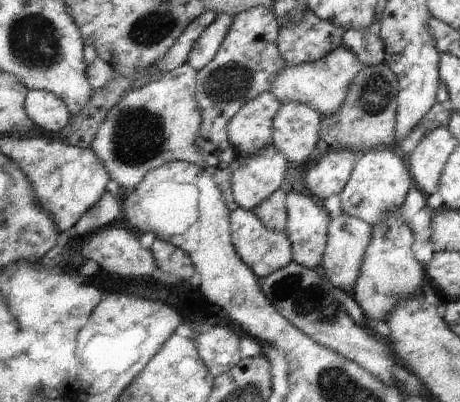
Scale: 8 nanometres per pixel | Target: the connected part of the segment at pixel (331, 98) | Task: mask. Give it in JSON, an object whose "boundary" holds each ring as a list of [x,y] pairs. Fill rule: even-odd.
{"boundary":[[[340,45],[340,48],[330,52],[320,62],[284,67],[282,74],[278,74],[276,80],[272,82],[271,93],[282,104],[302,102],[302,104],[307,104],[310,108],[317,110],[321,118],[326,118],[340,110],[340,106],[344,104],[346,94],[350,90],[350,84],[354,82],[354,78],[360,74],[362,68],[358,58],[350,50],[346,50],[344,46]]]}

